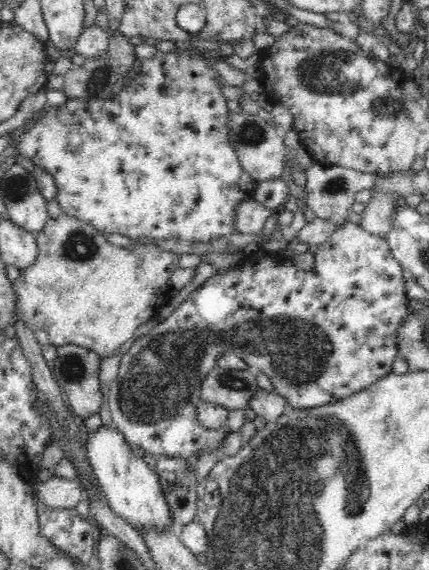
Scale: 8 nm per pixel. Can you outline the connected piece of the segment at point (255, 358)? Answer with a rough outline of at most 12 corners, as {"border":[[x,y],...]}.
{"border":[[387,236],[257,249],[138,338],[112,424],[183,460],[227,352],[295,409],[365,390],[408,315]]}

